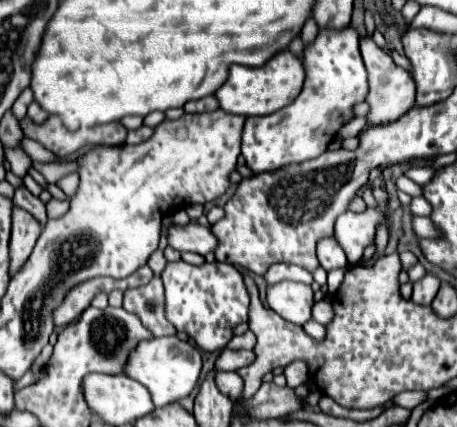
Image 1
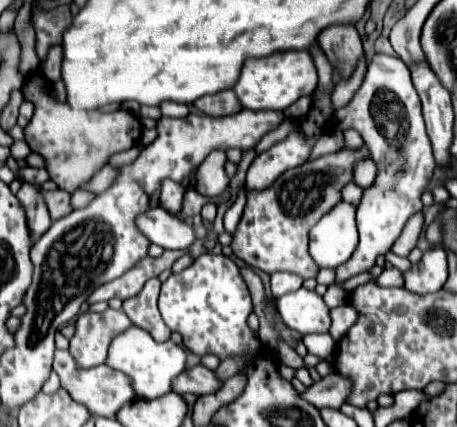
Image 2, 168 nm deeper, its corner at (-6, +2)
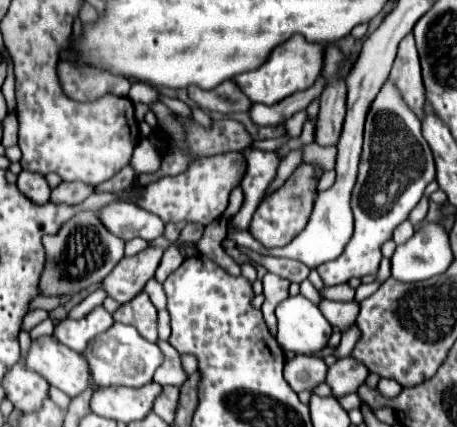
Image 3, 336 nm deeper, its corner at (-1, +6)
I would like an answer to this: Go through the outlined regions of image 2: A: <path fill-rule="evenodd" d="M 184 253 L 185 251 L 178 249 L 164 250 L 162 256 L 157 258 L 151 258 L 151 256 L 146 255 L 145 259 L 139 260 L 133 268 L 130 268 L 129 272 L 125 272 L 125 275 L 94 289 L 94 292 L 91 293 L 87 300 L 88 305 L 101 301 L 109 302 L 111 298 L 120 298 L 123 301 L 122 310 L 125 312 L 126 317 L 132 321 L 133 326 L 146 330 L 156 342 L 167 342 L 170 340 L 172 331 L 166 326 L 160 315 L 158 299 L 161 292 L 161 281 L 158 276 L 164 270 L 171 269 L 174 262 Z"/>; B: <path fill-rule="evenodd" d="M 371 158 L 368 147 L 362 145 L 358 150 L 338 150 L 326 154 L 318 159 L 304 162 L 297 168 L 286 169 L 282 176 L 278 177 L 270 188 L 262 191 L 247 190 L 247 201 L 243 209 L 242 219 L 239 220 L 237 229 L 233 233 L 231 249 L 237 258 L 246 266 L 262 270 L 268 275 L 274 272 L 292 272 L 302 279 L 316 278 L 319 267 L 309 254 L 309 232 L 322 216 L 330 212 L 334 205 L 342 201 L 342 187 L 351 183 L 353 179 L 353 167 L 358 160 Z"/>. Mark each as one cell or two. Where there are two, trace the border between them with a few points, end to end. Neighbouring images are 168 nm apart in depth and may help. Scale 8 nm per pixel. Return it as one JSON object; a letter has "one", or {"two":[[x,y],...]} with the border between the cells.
{"A":{"two":[[157,277],[152,277],[137,293],[123,301]]},"B":"one"}

